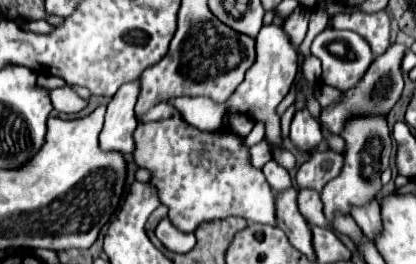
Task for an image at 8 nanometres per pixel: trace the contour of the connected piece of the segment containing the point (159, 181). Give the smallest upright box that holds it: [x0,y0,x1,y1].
[134,116,278,232]

